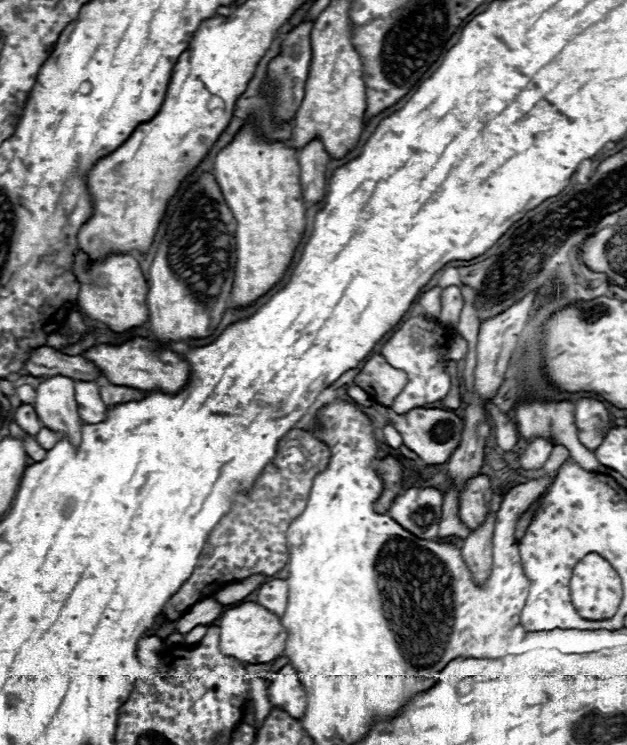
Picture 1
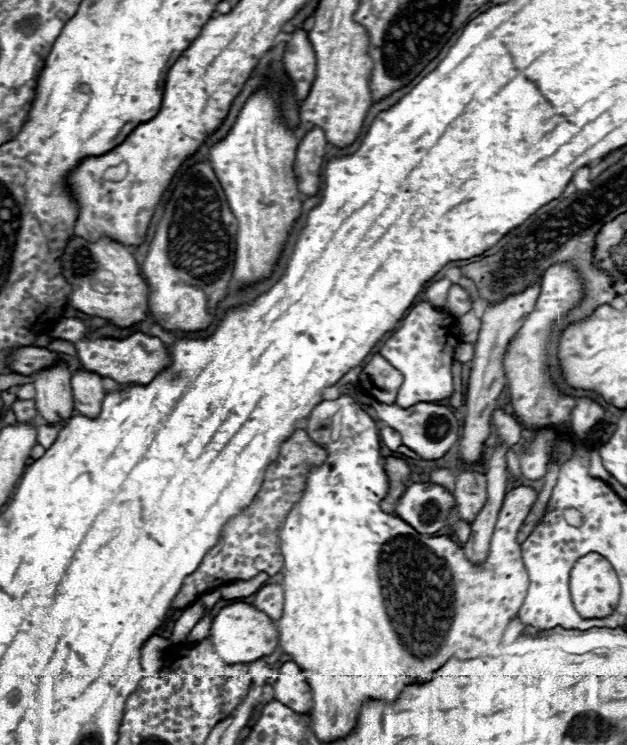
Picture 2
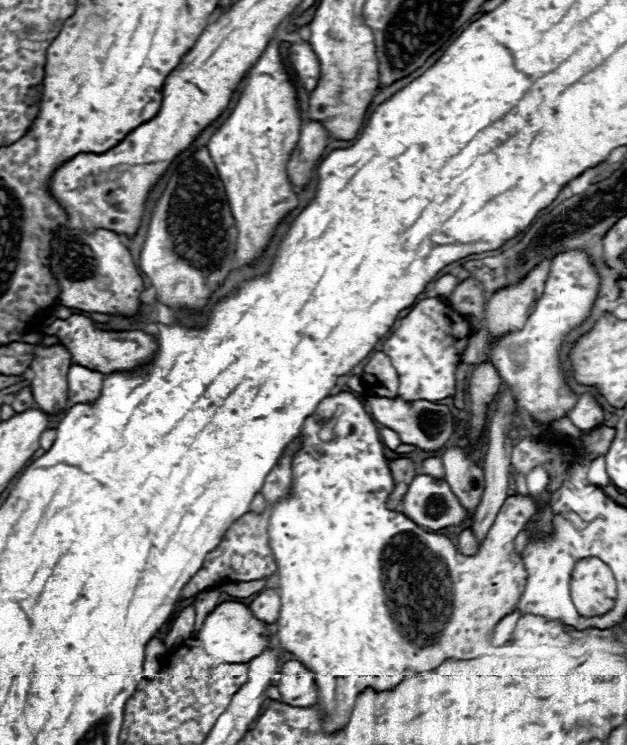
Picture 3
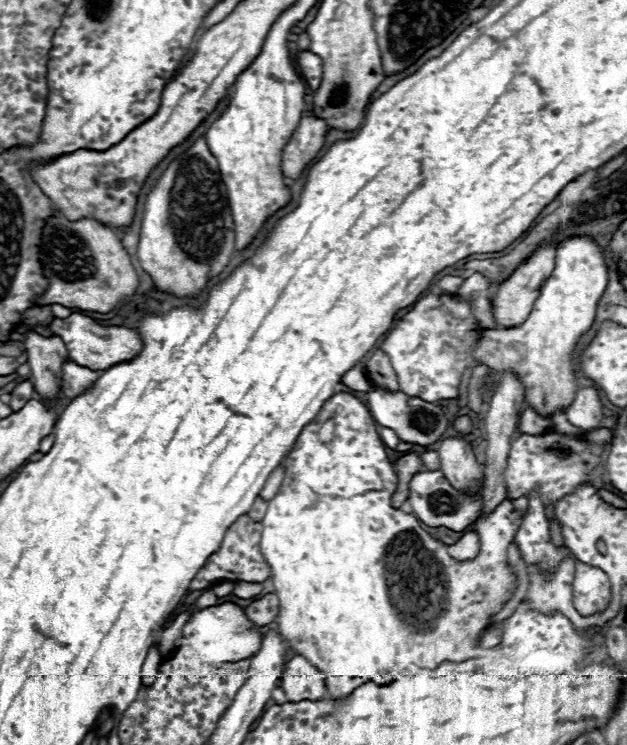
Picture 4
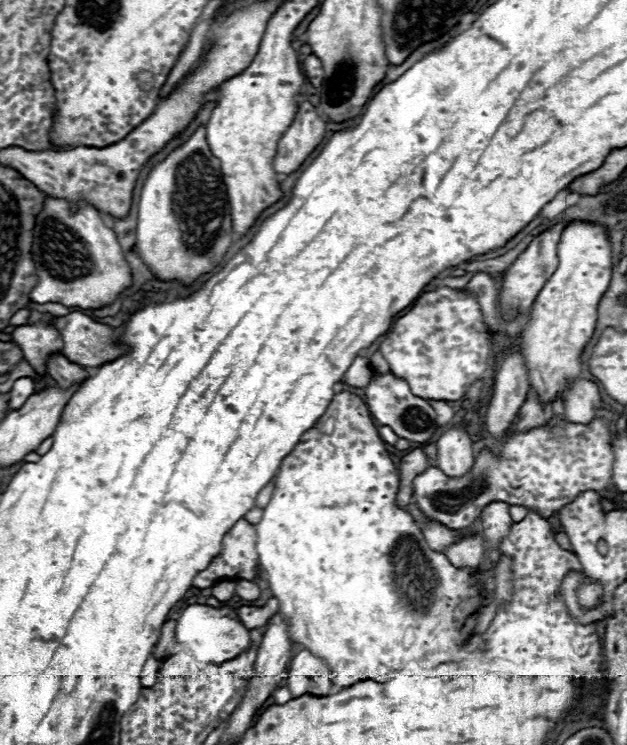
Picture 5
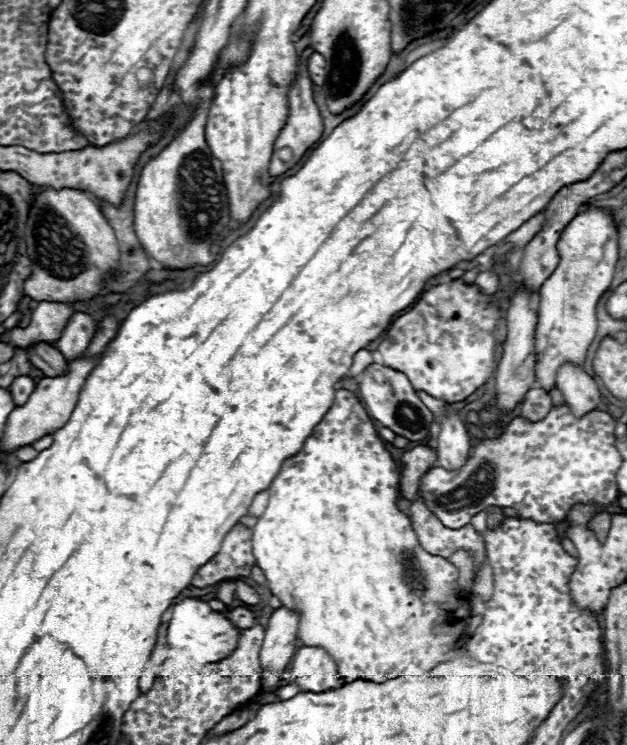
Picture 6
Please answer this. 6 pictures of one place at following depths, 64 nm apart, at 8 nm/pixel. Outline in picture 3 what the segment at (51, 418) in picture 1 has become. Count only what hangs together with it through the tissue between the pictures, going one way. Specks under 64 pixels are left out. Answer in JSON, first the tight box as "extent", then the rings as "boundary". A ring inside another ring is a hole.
{"extent":[30,346,74,416],"boundary":[[[64,346],[34,348],[34,380],[30,382],[34,402],[48,416],[64,414],[68,412],[68,368],[74,364],[72,356]]]}

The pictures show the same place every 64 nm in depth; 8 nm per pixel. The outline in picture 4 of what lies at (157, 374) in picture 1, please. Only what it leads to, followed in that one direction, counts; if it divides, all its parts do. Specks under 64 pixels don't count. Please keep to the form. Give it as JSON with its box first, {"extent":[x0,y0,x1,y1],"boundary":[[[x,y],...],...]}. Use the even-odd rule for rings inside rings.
{"extent":[50,312,144,370],"boundary":[[[78,312],[70,314],[68,318],[56,318],[50,324],[50,330],[64,340],[72,362],[76,362],[80,366],[86,366],[86,368],[92,368],[92,370],[104,370],[104,368],[112,368],[112,364],[132,360],[144,348],[144,344],[140,340],[140,334],[136,330],[122,328],[122,326],[110,326],[110,328],[100,326],[92,318],[88,318],[84,314],[78,314]]]}

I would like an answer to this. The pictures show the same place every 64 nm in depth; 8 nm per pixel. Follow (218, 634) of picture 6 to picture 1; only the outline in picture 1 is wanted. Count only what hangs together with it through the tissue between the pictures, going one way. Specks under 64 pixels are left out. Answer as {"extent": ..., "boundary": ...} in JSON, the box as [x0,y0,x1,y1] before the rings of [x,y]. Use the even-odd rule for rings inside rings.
{"extent":[216,602,288,664],"boundary":[[[256,602],[238,604],[232,608],[226,608],[222,616],[216,620],[216,626],[220,628],[220,650],[222,654],[246,662],[246,664],[266,664],[284,654],[288,630],[282,626],[280,618],[272,612],[268,612],[264,606]]]}

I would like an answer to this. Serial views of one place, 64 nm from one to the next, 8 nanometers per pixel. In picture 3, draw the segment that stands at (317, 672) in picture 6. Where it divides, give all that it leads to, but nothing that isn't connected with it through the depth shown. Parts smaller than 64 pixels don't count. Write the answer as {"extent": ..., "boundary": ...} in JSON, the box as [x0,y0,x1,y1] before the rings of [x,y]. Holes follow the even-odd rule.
{"extent":[276,660,318,708],"boundary":[[[296,660],[282,666],[276,688],[280,690],[282,702],[298,708],[310,708],[318,702],[318,690],[314,676]]]}

